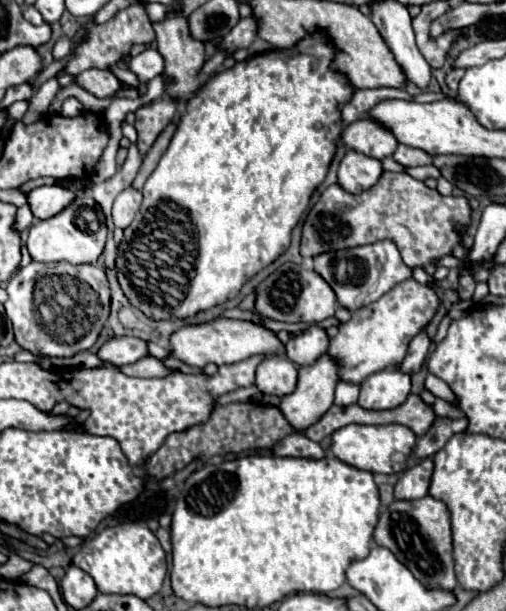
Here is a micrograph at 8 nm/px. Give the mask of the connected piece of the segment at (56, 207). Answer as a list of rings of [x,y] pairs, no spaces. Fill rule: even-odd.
[[[59,184],[39,186],[31,192],[27,192],[27,204],[29,204],[33,216],[41,218],[41,220],[59,214],[65,206],[69,206],[73,202],[73,198],[75,198],[75,194]]]

